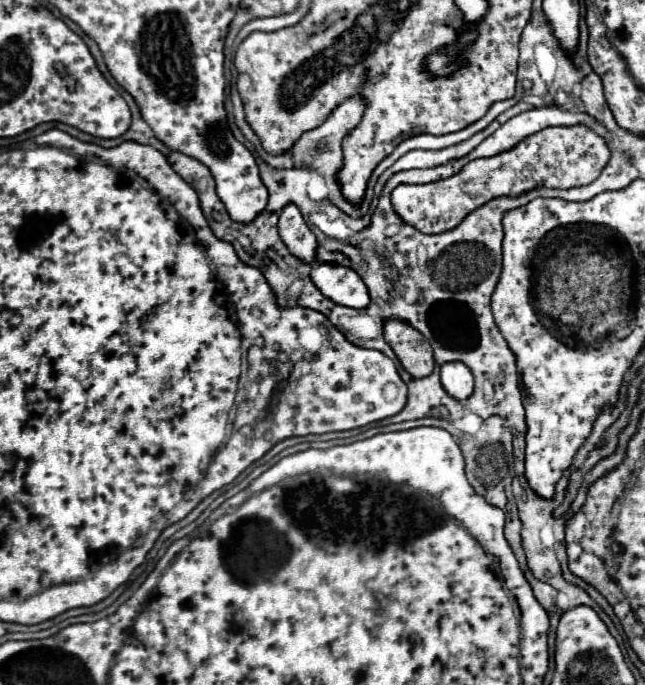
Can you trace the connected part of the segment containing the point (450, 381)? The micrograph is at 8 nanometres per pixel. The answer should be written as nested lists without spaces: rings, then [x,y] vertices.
[[[455,361],[455,363],[445,363],[441,367],[441,383],[445,387],[445,391],[459,399],[459,401],[465,401],[473,395],[473,387],[475,387],[475,381],[473,381],[473,373],[469,371],[469,367],[465,367],[463,363]]]

